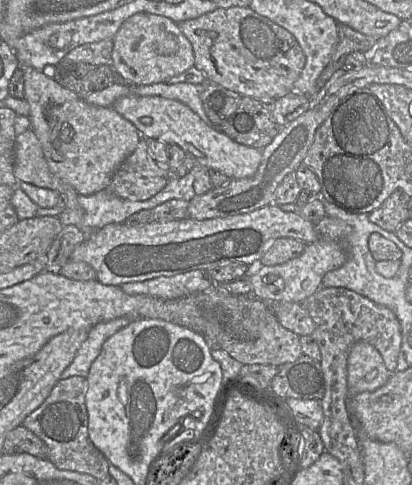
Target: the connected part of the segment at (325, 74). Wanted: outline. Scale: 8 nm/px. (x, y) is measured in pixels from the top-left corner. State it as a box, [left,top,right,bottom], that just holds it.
[317,22,378,90]

